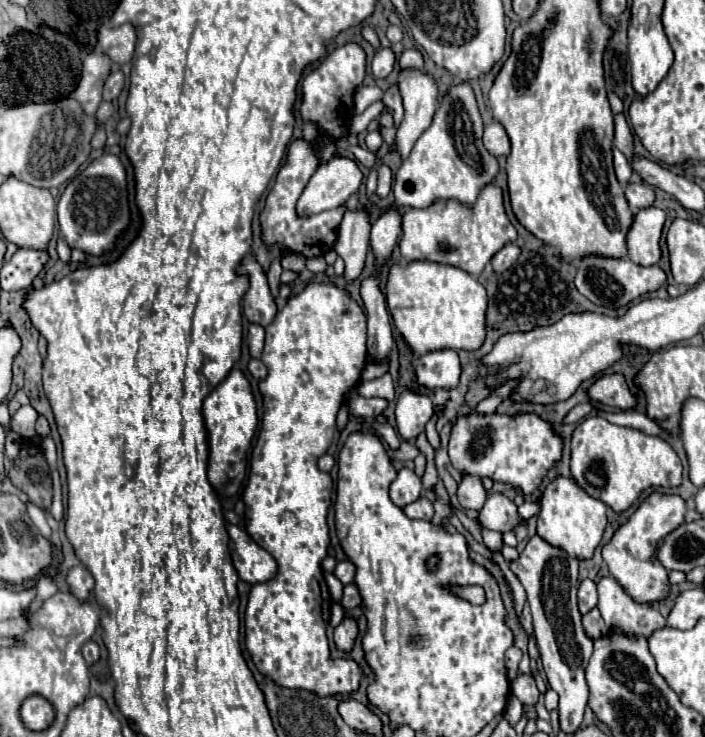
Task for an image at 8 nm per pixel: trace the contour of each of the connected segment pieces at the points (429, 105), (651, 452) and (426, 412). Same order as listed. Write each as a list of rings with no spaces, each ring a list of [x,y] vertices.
[[[417,69],[401,71],[397,83],[405,107],[403,123],[397,129],[397,149],[401,161],[407,161],[415,141],[431,125],[431,119],[437,109],[437,87],[429,75]]]
[[[587,417],[573,431],[573,437],[571,437],[571,475],[573,475],[573,479],[591,497],[601,499],[603,503],[607,503],[617,513],[629,509],[637,501],[641,491],[651,487],[651,485],[665,485],[665,487],[679,485],[681,483],[681,471],[683,471],[683,467],[681,467],[677,453],[661,437],[649,437],[639,429],[613,425],[603,417]]]
[[[403,391],[397,401],[397,431],[403,439],[415,439],[425,431],[425,423],[433,415],[433,403],[425,395]]]

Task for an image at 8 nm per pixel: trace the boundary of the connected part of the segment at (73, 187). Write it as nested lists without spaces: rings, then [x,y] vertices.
[[[101,155],[89,163],[85,171],[81,171],[63,191],[59,203],[57,203],[57,215],[59,215],[59,233],[67,241],[67,245],[73,249],[81,249],[89,255],[103,255],[105,251],[113,249],[115,239],[121,231],[129,227],[129,203],[127,203],[127,189],[125,189],[125,167],[119,161],[117,155]]]

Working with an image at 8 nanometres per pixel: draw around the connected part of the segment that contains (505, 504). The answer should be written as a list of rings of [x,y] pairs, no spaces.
[[[491,493],[485,507],[479,511],[481,525],[499,533],[511,531],[519,519],[517,505],[503,493]]]

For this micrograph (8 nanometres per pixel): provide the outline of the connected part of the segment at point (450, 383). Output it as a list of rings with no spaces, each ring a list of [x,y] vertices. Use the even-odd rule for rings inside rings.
[[[439,349],[431,351],[419,357],[419,363],[415,367],[417,381],[429,389],[451,389],[457,387],[461,365],[455,349]]]

